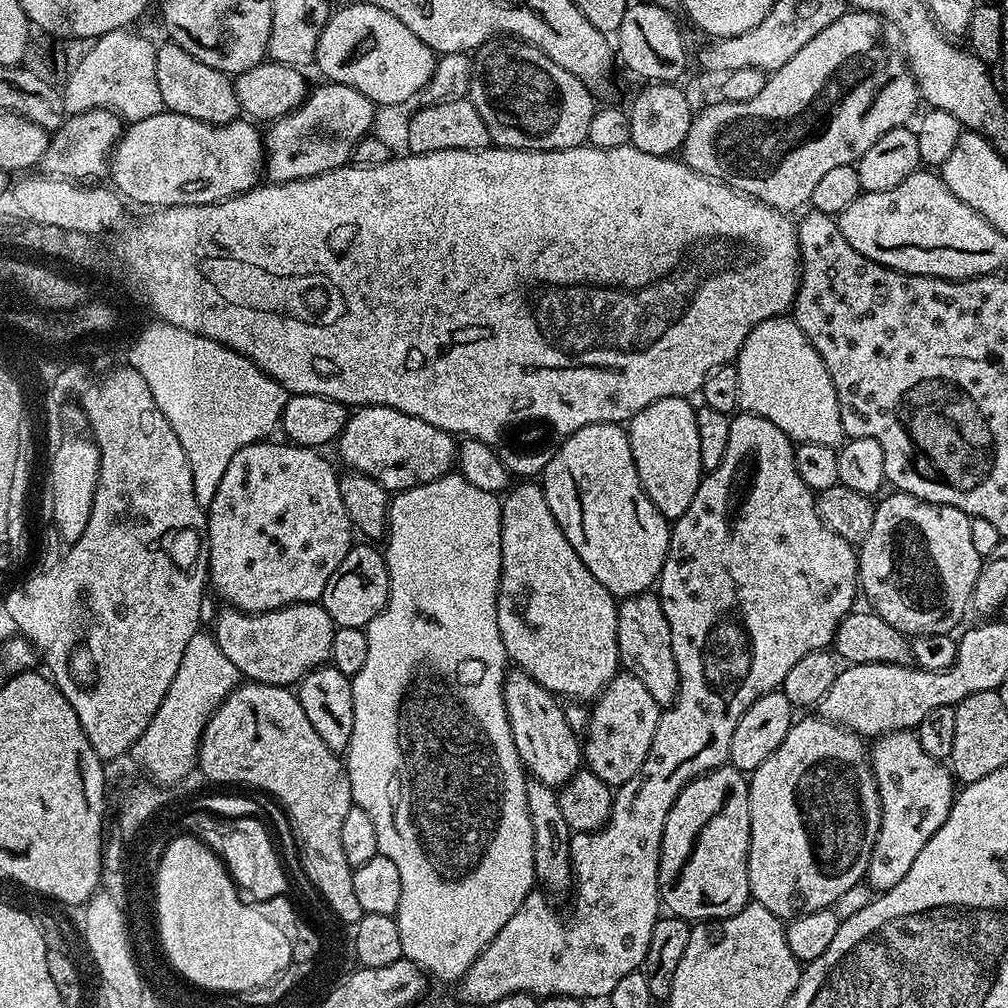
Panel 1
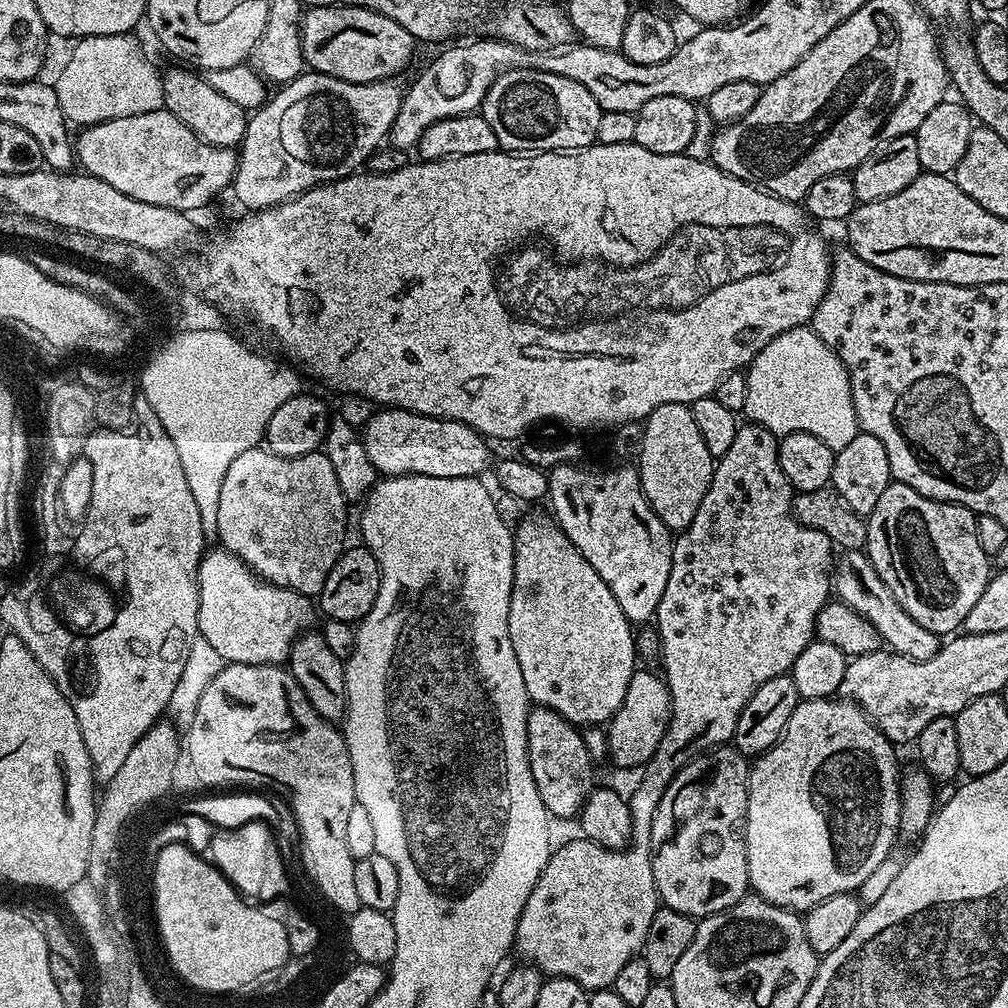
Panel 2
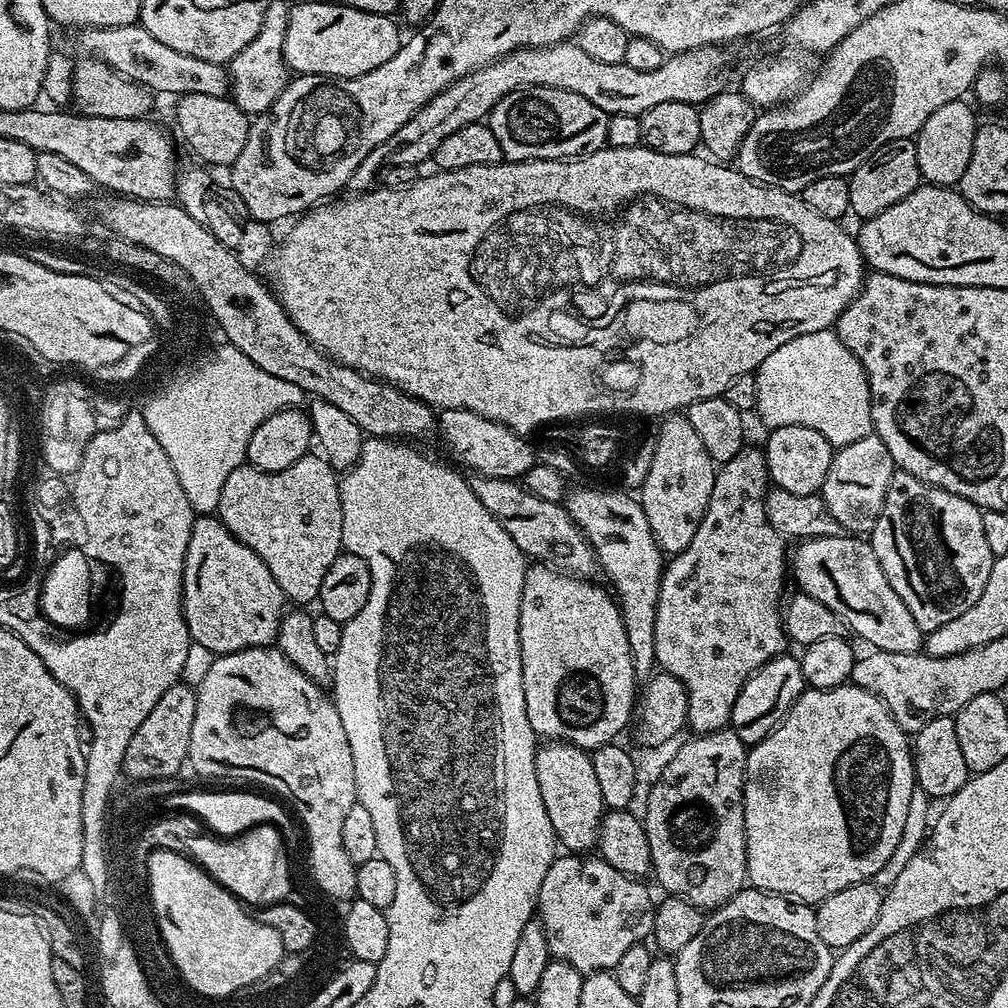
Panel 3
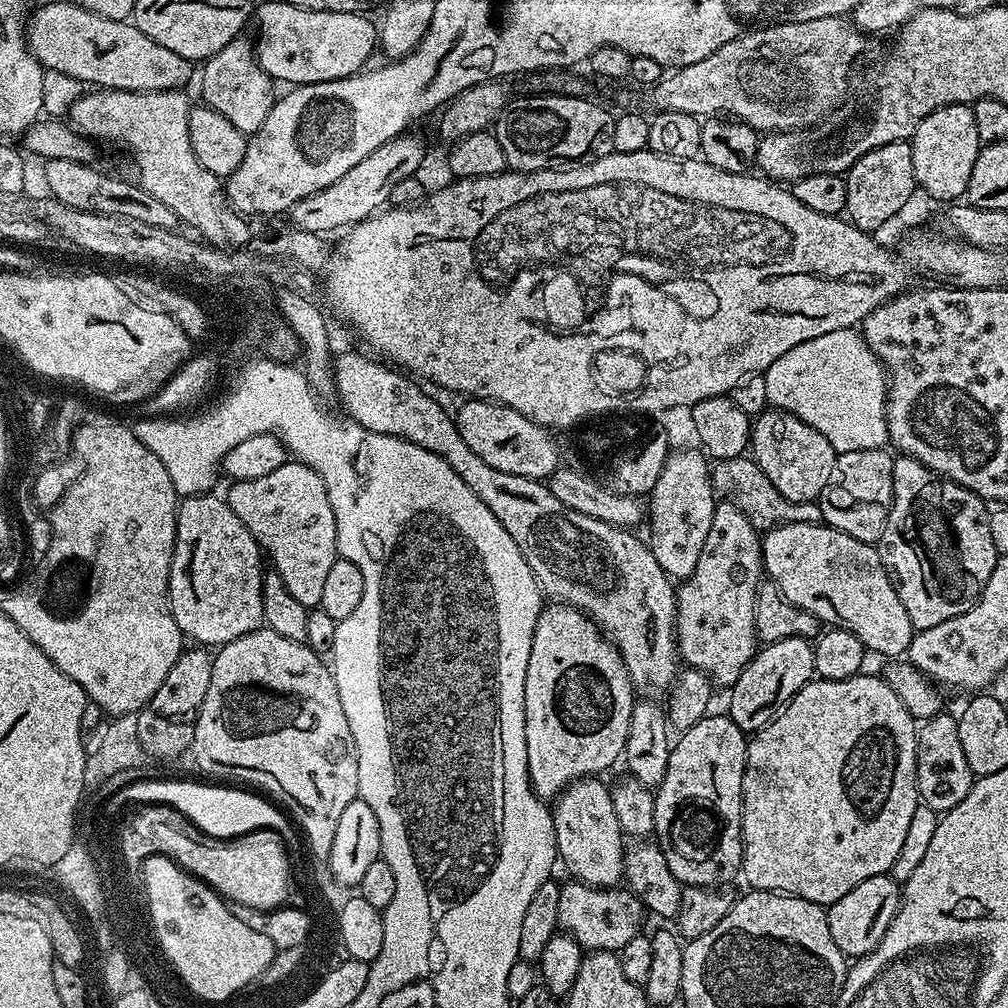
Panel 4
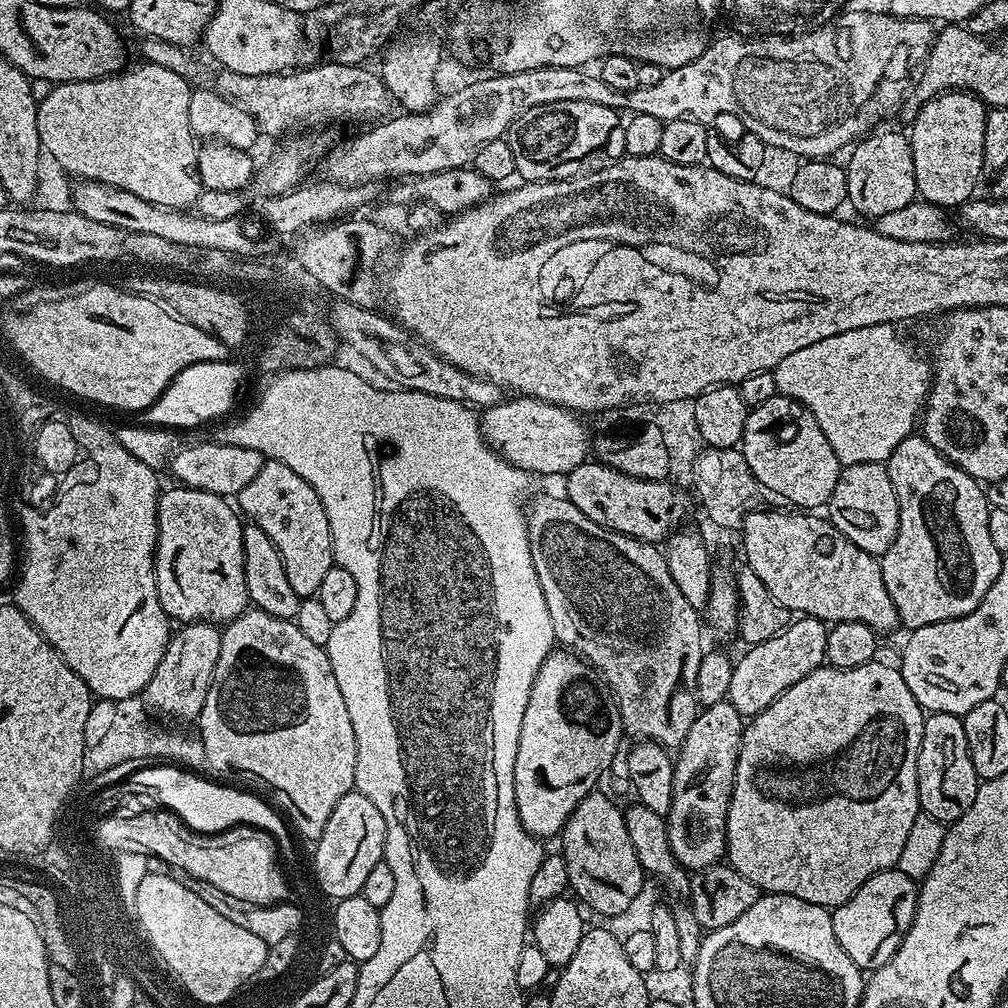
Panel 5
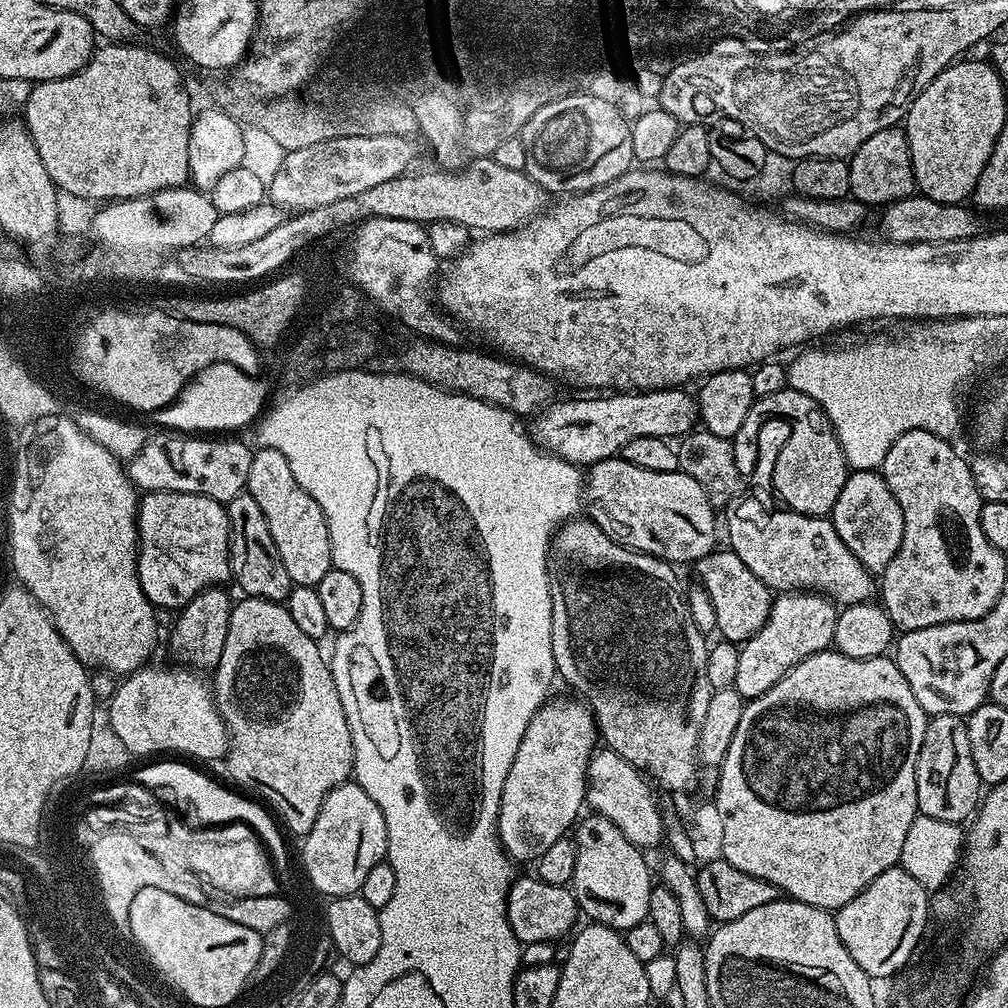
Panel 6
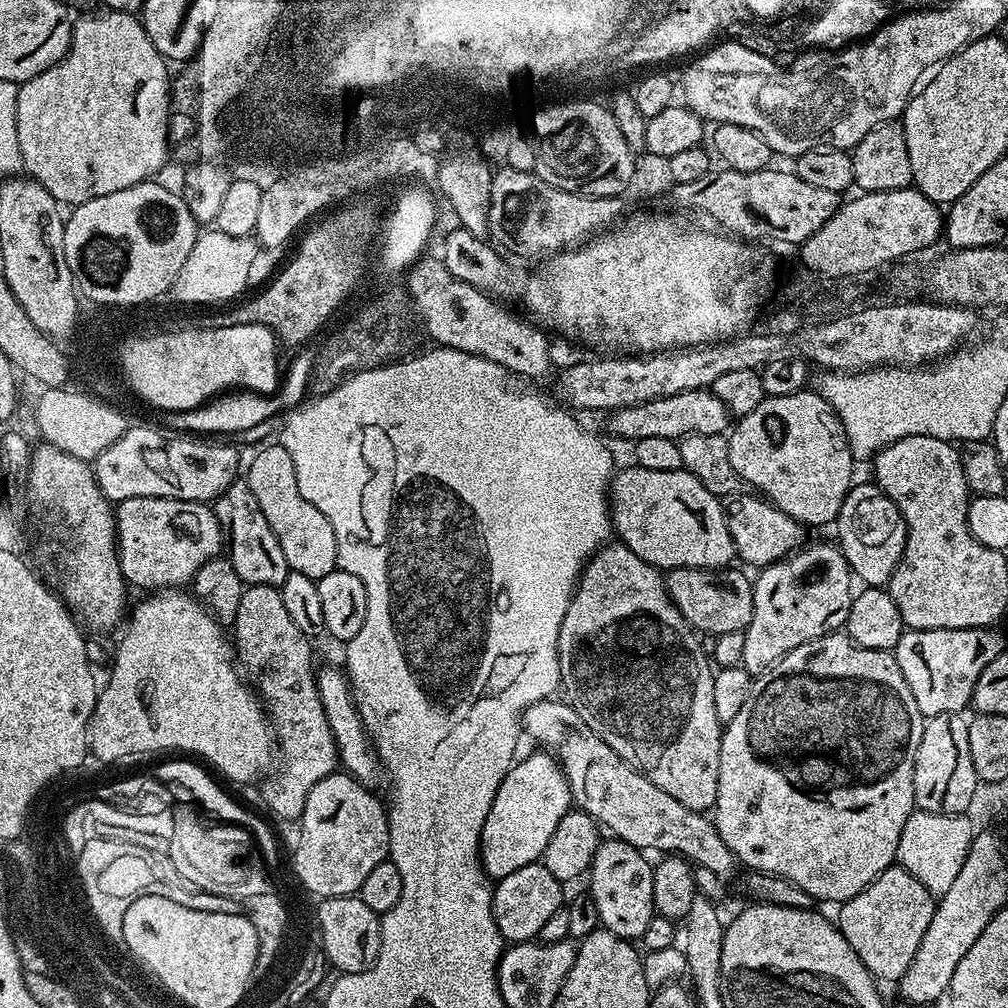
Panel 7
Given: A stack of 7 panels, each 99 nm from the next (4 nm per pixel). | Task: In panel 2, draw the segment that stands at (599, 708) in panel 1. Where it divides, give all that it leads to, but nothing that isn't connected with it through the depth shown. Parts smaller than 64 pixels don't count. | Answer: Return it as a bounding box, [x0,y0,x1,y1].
[606,670,672,768]

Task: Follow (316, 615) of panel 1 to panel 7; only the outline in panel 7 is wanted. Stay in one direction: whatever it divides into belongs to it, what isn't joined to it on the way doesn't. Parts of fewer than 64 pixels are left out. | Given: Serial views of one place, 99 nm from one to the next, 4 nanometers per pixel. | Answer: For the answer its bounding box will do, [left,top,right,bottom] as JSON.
[114,496,221,589]

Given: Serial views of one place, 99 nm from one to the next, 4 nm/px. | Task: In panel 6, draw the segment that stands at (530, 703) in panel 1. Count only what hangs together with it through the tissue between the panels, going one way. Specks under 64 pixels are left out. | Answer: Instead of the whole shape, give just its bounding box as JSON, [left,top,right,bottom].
[570,816,654,930]

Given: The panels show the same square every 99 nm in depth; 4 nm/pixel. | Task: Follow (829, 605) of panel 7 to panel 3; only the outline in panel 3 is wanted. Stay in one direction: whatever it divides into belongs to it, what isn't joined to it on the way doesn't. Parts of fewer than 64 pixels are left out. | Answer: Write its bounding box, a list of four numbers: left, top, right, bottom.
[730,655,806,746]

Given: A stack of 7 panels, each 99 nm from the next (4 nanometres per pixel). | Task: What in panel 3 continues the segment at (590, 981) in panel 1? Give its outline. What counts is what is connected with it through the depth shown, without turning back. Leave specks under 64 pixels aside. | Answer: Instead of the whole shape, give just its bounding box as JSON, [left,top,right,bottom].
[536,446,790,974]

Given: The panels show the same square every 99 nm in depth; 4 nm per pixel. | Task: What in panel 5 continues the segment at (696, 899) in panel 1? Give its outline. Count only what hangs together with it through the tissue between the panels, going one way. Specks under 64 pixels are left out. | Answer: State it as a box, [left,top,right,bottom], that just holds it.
[666,699,745,868]

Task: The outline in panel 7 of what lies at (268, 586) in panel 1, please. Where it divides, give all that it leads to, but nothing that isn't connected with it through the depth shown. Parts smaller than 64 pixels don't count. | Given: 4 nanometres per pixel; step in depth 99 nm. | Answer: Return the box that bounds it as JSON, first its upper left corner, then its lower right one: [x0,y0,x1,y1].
[246,442,338,581]

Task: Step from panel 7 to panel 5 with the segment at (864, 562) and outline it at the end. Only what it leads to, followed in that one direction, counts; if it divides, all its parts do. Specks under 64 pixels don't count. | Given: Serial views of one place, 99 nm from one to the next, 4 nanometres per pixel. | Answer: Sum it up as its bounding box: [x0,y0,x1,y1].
[826,462,900,558]

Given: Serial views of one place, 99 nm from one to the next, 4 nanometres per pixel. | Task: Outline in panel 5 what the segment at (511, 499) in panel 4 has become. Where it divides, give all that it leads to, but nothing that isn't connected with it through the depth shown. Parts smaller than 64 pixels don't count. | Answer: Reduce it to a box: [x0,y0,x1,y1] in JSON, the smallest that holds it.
[526,495,705,750]

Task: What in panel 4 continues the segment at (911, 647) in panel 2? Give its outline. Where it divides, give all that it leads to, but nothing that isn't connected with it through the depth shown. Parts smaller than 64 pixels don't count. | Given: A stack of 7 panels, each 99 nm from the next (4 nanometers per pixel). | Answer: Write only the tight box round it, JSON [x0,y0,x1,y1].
[762,524,914,658]

